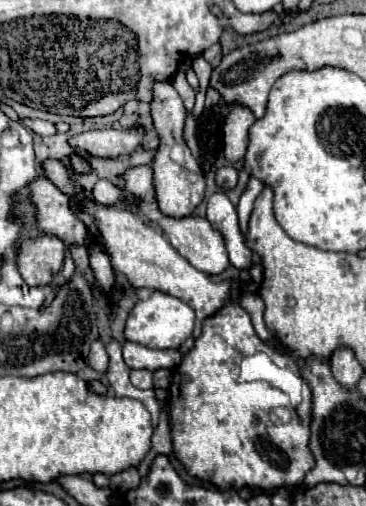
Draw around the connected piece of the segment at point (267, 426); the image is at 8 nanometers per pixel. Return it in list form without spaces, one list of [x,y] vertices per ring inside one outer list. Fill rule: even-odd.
[[[230,302],[216,316],[204,320],[200,338],[196,338],[192,350],[184,354],[168,388],[174,456],[192,478],[212,482],[222,490],[240,490],[242,486],[262,490],[296,486],[302,484],[306,472],[314,466],[312,454],[308,452],[310,388],[304,388],[302,402],[292,408],[282,396],[272,402],[254,404],[254,384],[238,382],[242,358],[258,352],[266,352],[276,366],[298,370],[294,358],[264,344],[256,336],[246,310]],[[282,404],[292,416],[290,422],[276,424],[270,420],[270,412]]]

